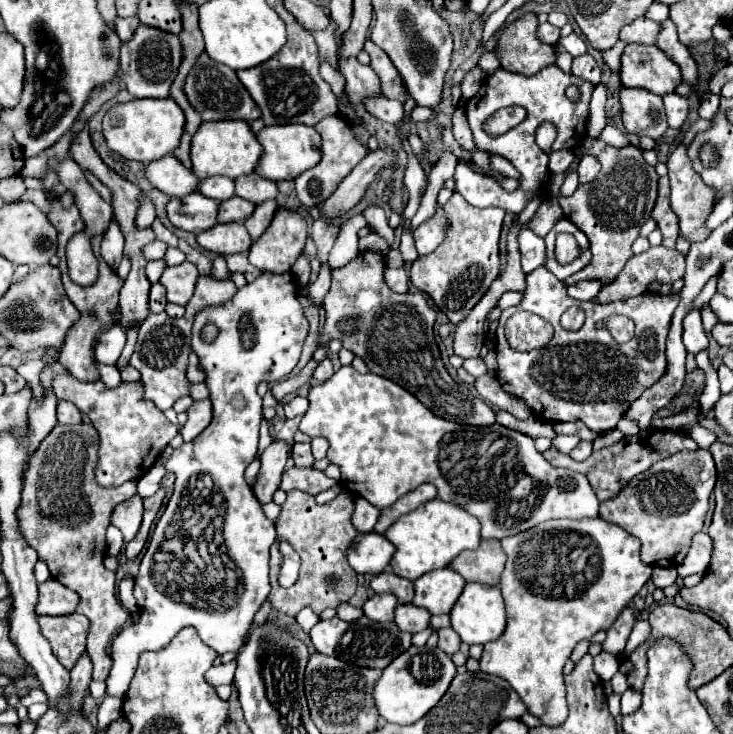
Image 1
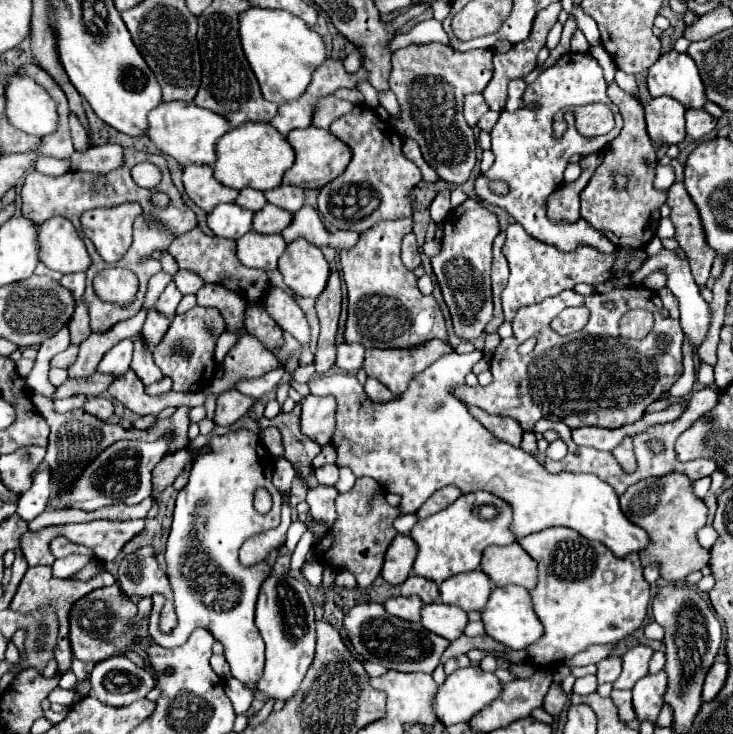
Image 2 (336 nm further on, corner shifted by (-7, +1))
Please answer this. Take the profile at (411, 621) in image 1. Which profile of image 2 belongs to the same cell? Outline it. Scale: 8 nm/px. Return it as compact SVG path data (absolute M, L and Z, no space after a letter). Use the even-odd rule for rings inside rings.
M431 603L431 605L423 605L421 623L429 631L433 631L449 641L455 641L463 635L469 619L467 619L467 613L455 605Z

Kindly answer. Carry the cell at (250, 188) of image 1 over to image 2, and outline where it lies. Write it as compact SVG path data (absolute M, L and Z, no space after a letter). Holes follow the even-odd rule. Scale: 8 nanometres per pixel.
M281 185L281 187L275 187L271 191L265 191L265 197L269 203L277 205L277 207L283 207L291 213L299 211L303 207L303 189L301 187L293 187L293 185Z

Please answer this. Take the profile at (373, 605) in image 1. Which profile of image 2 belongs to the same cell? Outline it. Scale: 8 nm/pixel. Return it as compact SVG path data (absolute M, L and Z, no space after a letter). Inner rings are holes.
M391 597L385 603L385 609L405 621L419 621L421 619L423 601L419 597Z

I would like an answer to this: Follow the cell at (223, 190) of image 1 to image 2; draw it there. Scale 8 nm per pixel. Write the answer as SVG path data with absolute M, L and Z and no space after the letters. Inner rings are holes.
M243 189L239 191L239 197L235 201L237 205L241 205L243 209L251 209L251 211L259 211L267 205L267 199L265 199L265 193L263 191L257 191L257 189Z

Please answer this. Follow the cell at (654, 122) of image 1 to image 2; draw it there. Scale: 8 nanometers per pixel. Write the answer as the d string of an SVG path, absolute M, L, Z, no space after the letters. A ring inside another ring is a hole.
M657 97L645 107L647 131L653 143L679 145L685 139L685 107L671 97Z

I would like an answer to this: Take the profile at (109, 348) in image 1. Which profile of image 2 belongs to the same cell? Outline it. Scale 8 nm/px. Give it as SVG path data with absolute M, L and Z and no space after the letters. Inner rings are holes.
M123 339L121 343L111 347L111 351L107 351L103 355L101 363L97 365L97 371L99 373L111 373L111 375L119 377L119 375L123 375L129 369L131 355L133 355L133 341L131 339Z

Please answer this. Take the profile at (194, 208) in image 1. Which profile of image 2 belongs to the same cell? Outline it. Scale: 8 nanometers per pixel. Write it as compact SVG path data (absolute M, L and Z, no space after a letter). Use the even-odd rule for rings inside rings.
M221 203L207 215L207 223L217 237L239 239L253 231L253 211L239 207L237 203Z

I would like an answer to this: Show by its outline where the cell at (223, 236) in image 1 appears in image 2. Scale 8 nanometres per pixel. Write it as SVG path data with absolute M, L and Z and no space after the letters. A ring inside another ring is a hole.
M249 233L237 241L237 257L243 265L263 271L275 271L281 253L287 243L281 235L259 235Z

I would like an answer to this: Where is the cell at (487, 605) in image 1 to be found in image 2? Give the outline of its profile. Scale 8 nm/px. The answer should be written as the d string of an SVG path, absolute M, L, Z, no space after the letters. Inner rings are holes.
M507 585L507 587L493 589L491 599L487 607L481 611L481 615L483 615L487 635L511 649L525 649L543 635L543 625L533 611L531 595L525 587L519 587L519 585Z

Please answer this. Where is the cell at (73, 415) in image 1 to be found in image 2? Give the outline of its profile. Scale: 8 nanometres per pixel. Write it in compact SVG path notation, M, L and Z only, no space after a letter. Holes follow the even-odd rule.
M87 397L83 409L101 421L111 419L111 415L113 415L113 403L105 397Z

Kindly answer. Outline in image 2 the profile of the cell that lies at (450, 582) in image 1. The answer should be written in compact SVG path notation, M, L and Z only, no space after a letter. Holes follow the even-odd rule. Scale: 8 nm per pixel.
M469 571L469 573L459 573L441 583L441 601L449 605L457 605L463 611L481 611L487 605L491 591L493 591L493 583L483 571Z

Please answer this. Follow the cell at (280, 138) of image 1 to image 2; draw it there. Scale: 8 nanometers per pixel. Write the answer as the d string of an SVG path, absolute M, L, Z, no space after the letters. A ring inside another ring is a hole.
M317 127L295 129L287 135L287 139L291 147L295 149L297 159L295 159L295 165L285 173L283 185L297 185L303 189L321 189L323 185L339 177L351 161L351 147L327 129L317 129Z

